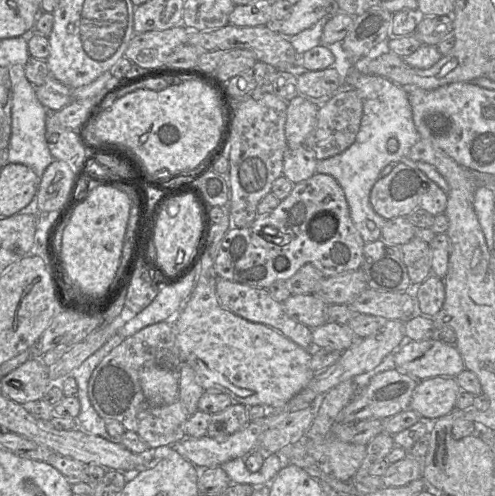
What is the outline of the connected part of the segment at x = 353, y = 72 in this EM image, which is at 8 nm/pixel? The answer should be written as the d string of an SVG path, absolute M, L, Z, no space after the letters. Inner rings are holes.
M353 66L346 75L346 86L353 88L363 101L360 130L355 142L345 151L318 160L316 173L330 175L339 183L343 189L351 219L362 239L367 243L381 238L381 231L386 222L386 219L377 214L370 204L371 189L385 166L394 162L417 166L432 182L446 192L448 191L448 183L432 165L407 158L411 147L421 138L413 121L407 89L385 77L362 74ZM390 138L396 138L399 143L396 152L390 153L387 150L387 141Z

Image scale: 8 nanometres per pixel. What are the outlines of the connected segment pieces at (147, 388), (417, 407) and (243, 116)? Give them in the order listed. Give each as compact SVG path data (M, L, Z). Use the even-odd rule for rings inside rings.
M143 367L139 381L145 398L153 406L170 405L179 400L178 370Z
M455 377L428 378L418 382L409 408L418 413L422 420L433 422L456 409L457 396L461 391Z
M265 92L260 98L244 96L237 100L235 117L230 137L228 182L230 200L228 204L232 227L250 226L257 217L257 205L271 192L273 182L283 175L283 161L288 142L285 122L289 101Z

